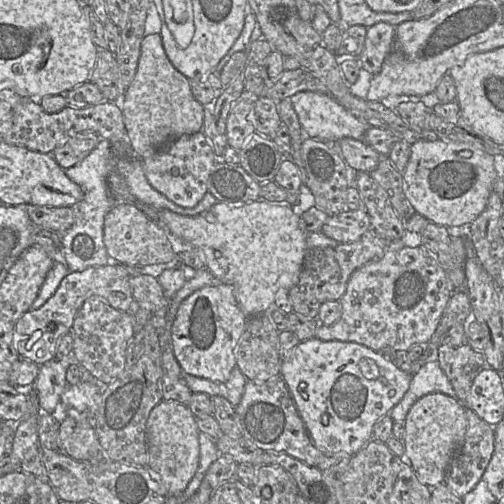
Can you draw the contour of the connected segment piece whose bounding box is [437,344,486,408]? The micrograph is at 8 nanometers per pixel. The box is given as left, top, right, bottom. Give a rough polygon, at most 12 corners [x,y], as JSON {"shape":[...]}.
{"shape":[[440,345],[438,360],[465,406],[483,352]]}

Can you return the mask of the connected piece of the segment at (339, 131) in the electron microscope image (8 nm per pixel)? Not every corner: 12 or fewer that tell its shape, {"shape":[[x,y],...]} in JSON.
{"shape":[[329,94],[290,101],[306,137],[363,140],[369,127]]}

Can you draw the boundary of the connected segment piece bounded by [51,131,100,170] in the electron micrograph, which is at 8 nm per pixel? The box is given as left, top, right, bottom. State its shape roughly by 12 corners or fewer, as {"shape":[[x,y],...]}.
{"shape":[[78,132],[56,147],[51,155],[67,169],[82,161],[100,137]]}

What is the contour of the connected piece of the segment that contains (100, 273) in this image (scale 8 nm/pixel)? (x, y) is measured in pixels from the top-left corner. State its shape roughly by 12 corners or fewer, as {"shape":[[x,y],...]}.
{"shape":[[125,265],[69,272],[14,325],[20,358],[54,359],[85,300],[133,309]]}

